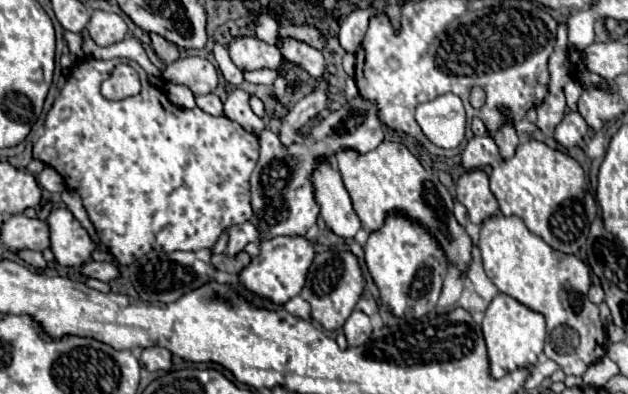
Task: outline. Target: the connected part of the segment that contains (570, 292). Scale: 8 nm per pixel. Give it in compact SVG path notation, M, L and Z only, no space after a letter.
M501 213L481 223L479 251L483 257L485 273L495 283L495 287L501 293L521 301L529 309L543 313L547 321L547 333L561 325L567 325L579 333L577 349L567 355L559 355L551 347L551 343L545 343L545 355L557 361L565 375L583 375L587 367L605 353L605 349L599 345L599 341L605 341L599 307L587 297L591 285L591 271L579 257L557 253L545 241L541 241L541 237L531 233L519 217L505 217Z

